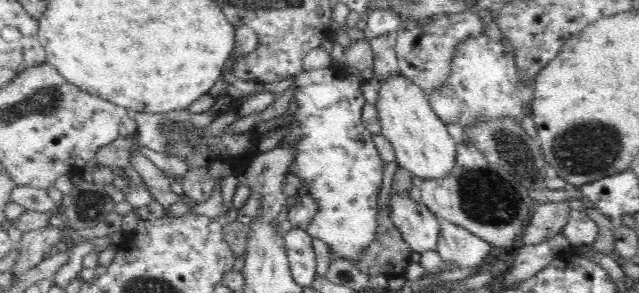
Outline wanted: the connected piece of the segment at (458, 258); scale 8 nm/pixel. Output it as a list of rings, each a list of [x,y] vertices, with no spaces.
[[[451,221],[440,222],[436,249],[451,269],[478,267],[494,251],[487,241]]]

